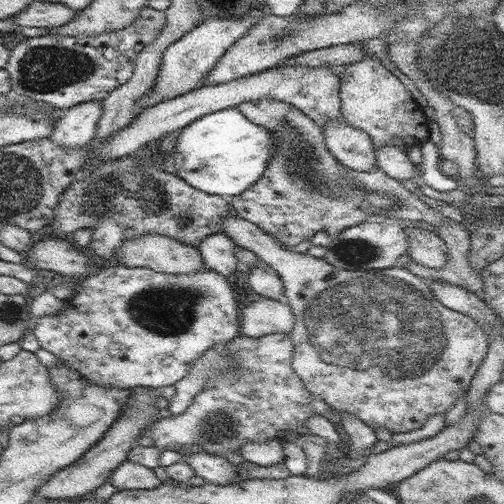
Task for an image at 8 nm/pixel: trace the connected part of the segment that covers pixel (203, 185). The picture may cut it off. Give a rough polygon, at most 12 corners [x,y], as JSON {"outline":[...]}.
{"outline":[[231,107],[180,130],[181,180],[228,199],[263,176],[271,133]]}

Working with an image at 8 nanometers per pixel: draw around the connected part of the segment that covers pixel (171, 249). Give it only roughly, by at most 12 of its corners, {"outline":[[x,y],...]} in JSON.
{"outline":[[155,233],[114,259],[169,275],[202,272],[196,247]]}

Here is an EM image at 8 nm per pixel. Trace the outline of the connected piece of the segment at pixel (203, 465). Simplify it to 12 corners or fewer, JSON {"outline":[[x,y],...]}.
{"outline":[[196,452],[185,459],[206,483],[230,484],[238,474],[226,457]]}

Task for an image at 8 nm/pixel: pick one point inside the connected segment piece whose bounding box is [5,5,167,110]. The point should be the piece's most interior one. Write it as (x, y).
(63, 71)

